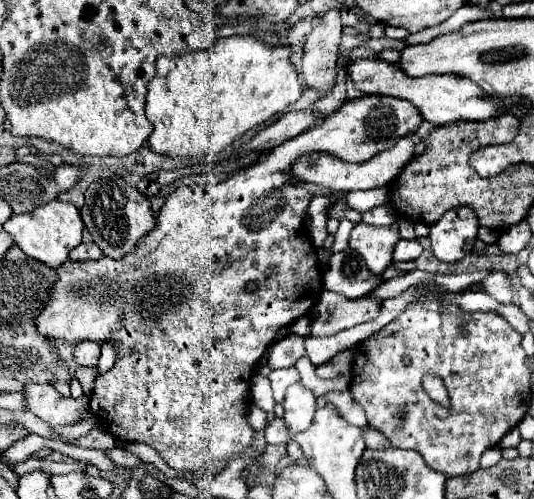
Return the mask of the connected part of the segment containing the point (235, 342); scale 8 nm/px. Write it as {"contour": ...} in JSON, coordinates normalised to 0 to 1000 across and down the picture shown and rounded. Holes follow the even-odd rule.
{"contour":[[[682,190],[659,202],[648,202],[629,226],[614,230],[603,246],[577,255],[551,279],[532,283],[506,307],[498,307],[483,327],[442,343],[431,359],[390,375],[390,371],[363,371],[363,375],[333,375],[326,387],[311,395],[311,407],[303,411],[296,435],[292,435],[292,459],[281,463],[262,487],[258,499],[228,519],[206,519],[187,515],[184,523],[120,523],[105,547],[109,563],[97,571],[90,603],[75,631],[67,635],[67,659],[79,675],[90,675],[97,691],[120,691],[120,687],[152,685],[154,681],[184,683],[193,689],[199,683],[213,683],[217,691],[217,727],[213,735],[180,760],[172,796],[169,796],[169,824],[180,836],[184,852],[199,860],[206,872],[232,888],[273,888],[285,900],[300,908],[300,916],[311,924],[315,936],[326,944],[352,944],[352,948],[375,948],[393,952],[401,948],[401,928],[423,920],[423,916],[453,916],[472,896],[476,884],[476,860],[461,844],[464,828],[464,792],[468,792],[468,768],[472,747],[487,715],[498,707],[502,691],[517,679],[524,659],[551,647],[558,635],[577,631],[581,619],[596,607],[596,583],[603,575],[603,551],[596,543],[596,515],[588,515],[584,487],[577,479],[577,463],[569,459],[569,435],[577,427],[581,407],[581,383],[573,383],[573,371],[562,367],[547,351],[547,323],[558,323],[573,307],[614,307],[622,315],[633,315],[637,323],[652,327],[678,327],[700,315],[704,307],[715,307],[738,291],[738,279],[768,271],[783,251],[790,246],[790,230],[768,202],[742,198],[742,194],[708,194],[708,190]],[[517,531],[513,551],[498,551],[498,539]]]}

